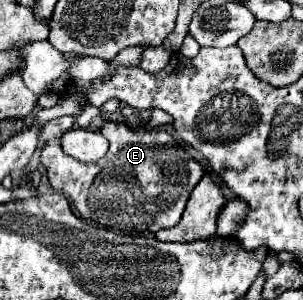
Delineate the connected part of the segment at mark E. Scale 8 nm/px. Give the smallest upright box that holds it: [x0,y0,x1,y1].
[41,119,205,233]

